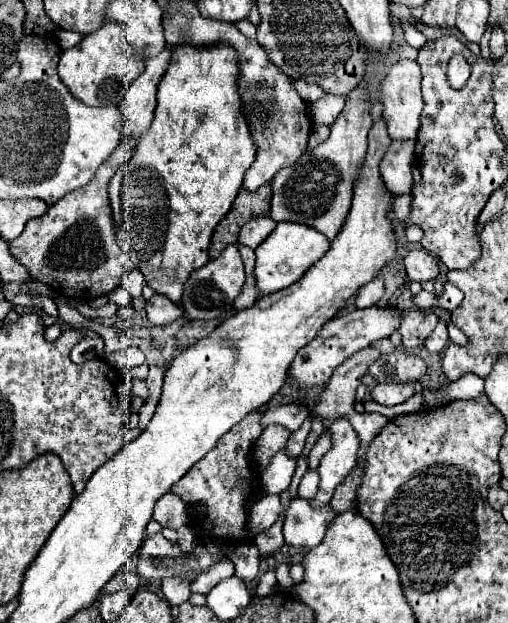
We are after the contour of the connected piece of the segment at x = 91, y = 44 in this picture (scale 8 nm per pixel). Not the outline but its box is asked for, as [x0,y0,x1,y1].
[59,22,145,106]

